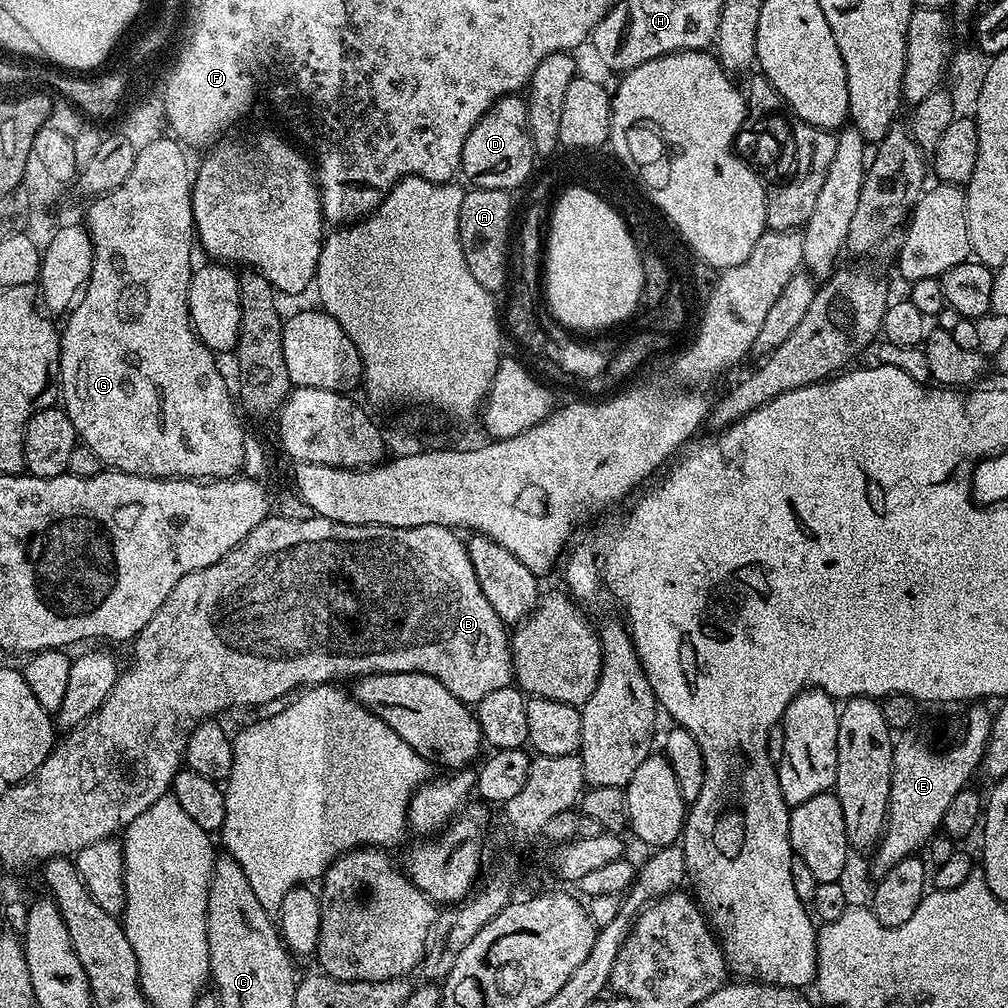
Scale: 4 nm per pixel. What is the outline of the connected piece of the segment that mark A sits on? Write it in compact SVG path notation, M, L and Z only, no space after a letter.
M473 187L465 191L460 211L460 241L466 266L470 266L470 274L474 274L478 286L493 294L499 294L504 283L505 288L509 283L508 231L512 228L512 200L508 196L511 195L502 188Z

